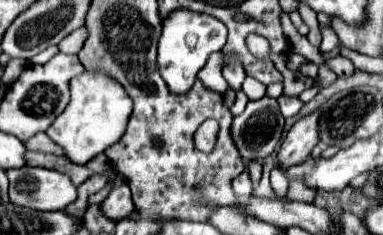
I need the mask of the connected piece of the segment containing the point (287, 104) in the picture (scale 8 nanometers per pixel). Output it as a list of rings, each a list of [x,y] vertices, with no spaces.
[[[281,95],[281,97],[277,99],[277,103],[279,103],[281,111],[283,111],[283,117],[293,117],[293,115],[297,115],[299,109],[303,107],[299,99],[291,99],[291,97],[285,97],[285,95]]]

